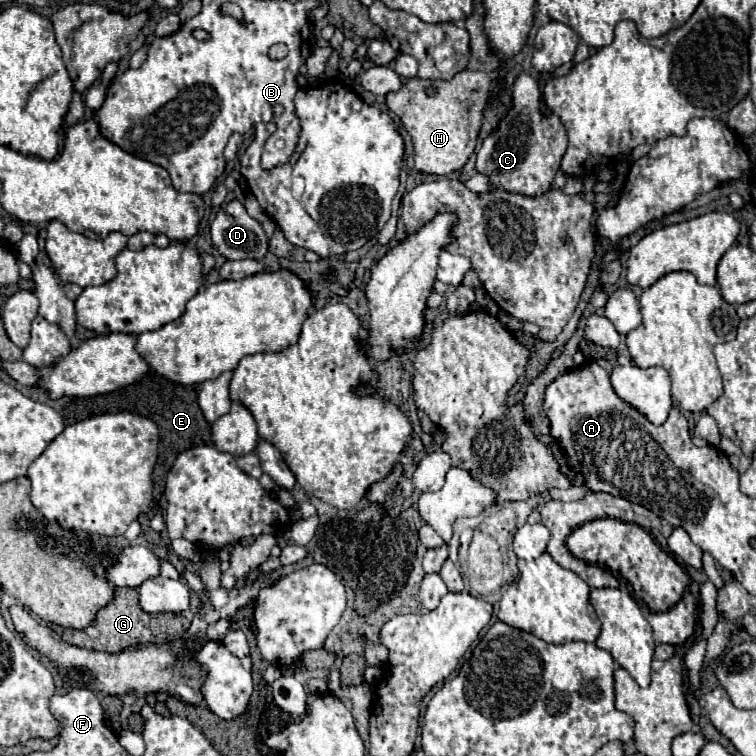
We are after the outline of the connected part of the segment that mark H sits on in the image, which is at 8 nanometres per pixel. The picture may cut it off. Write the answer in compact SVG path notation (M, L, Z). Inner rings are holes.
M462 70L452 80L408 80L398 92L386 94L386 106L400 116L414 142L414 164L424 174L458 172L474 154L482 128L482 112L490 98L492 78L486 72Z

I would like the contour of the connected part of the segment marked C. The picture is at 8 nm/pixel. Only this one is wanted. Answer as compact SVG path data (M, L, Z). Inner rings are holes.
M520 72L512 86L512 106L476 152L476 172L488 176L492 188L522 196L542 196L552 188L566 146L568 134L560 118L542 108L538 80Z

